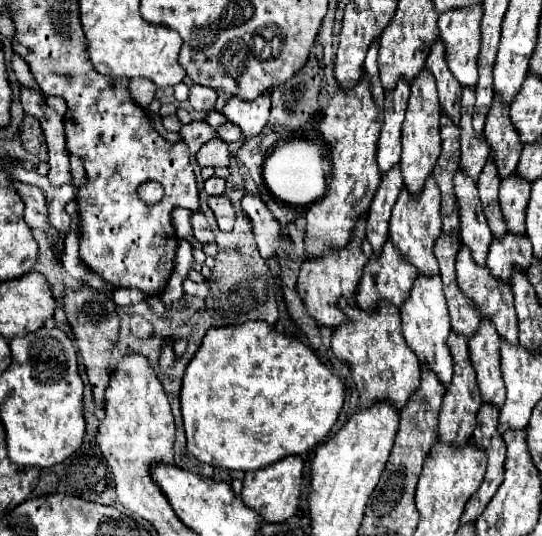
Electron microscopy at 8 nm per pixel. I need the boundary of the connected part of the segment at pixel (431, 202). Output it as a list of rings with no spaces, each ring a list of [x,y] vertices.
[[[429,175],[421,193],[413,195],[407,189],[401,191],[391,211],[389,237],[397,245],[397,249],[403,253],[403,257],[419,269],[421,275],[437,275],[439,265],[433,255],[433,245],[439,233],[441,233],[441,191],[437,189],[437,181],[433,181],[433,175]]]

